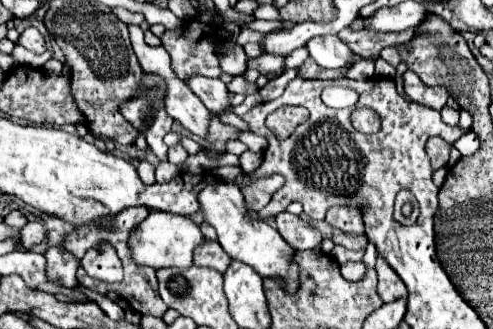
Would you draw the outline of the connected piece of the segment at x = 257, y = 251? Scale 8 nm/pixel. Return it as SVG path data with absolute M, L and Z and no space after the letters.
M234 183L206 185L198 193L198 203L204 215L204 221L216 229L218 243L232 259L254 267L262 277L282 277L290 293L298 289L298 269L296 265L292 265L292 255L296 251L282 239L282 235L274 227L270 227L266 221L248 213L238 185Z

